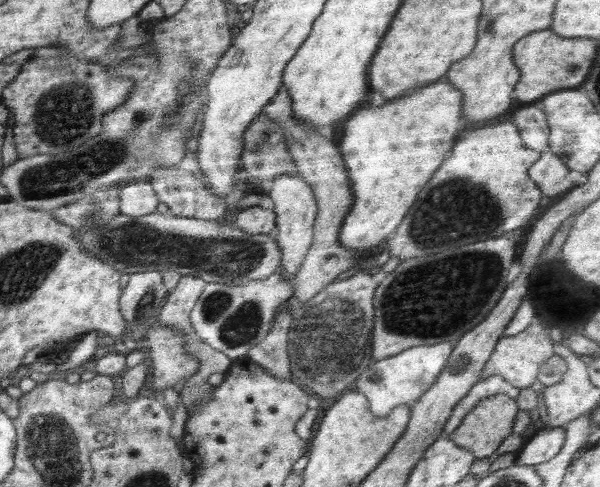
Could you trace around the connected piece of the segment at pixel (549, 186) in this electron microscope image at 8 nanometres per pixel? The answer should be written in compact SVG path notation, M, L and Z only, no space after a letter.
M550 150L540 153L540 157L529 167L528 175L545 196L555 196L571 190L573 183L567 180L569 167Z

